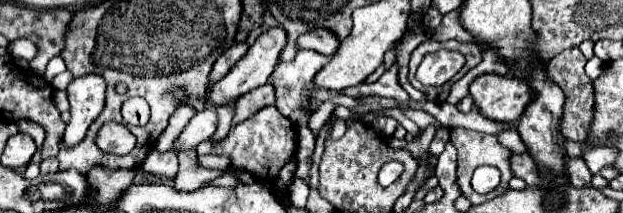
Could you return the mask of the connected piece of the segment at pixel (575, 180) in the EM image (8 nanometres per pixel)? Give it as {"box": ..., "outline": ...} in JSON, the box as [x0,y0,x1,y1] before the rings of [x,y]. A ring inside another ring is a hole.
{"box":[567,157,591,187],"outline":[[[567,157],[567,177],[569,177],[569,183],[575,187],[591,185],[591,171],[587,169],[581,157]]]}

